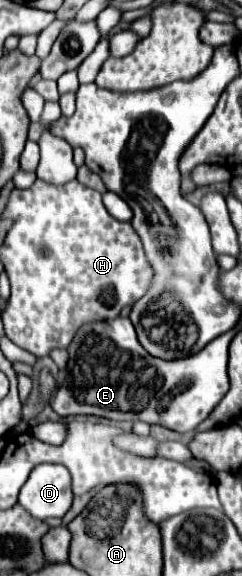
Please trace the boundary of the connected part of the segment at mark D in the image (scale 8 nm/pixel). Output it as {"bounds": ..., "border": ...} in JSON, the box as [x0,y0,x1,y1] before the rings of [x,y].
{"bounds":[19,464,73,518],"border":[[[41,464],[29,474],[29,480],[21,488],[19,504],[39,518],[63,518],[71,508],[73,492],[69,482],[69,472],[63,464]]]}

